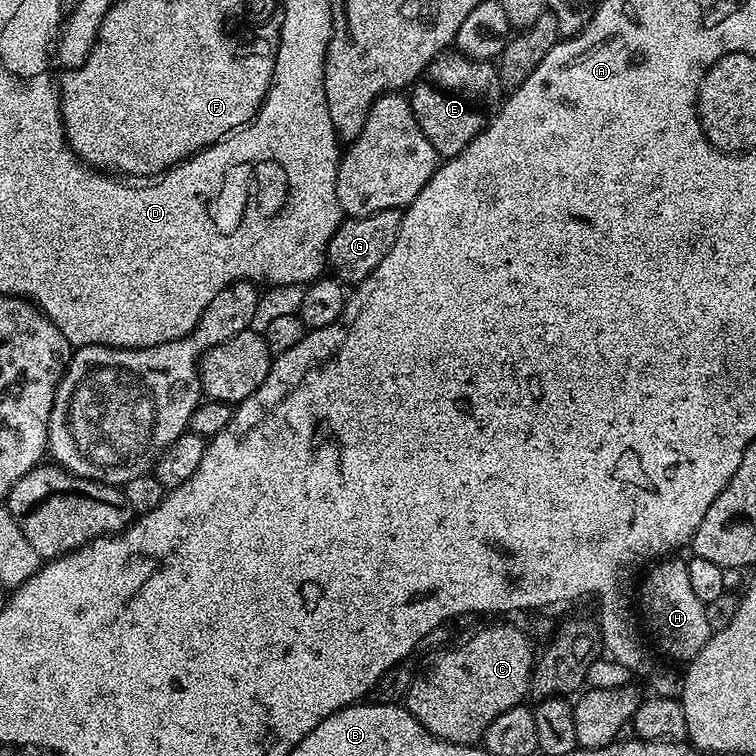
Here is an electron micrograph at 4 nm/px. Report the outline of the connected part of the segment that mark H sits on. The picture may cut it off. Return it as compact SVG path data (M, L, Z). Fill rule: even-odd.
M676 558L657 559L643 573L644 581L642 581L642 576L638 584L640 612L644 615L645 625L643 624L643 627L646 632L646 627L648 627L647 635L650 640L650 635L652 635L651 643L653 645L656 643L669 656L669 658L667 657L669 661L687 662L695 658L698 650L702 650L702 646L706 646L706 642L712 637L714 630L706 618L706 605L696 597L694 589L690 587L688 560L672 559Z

